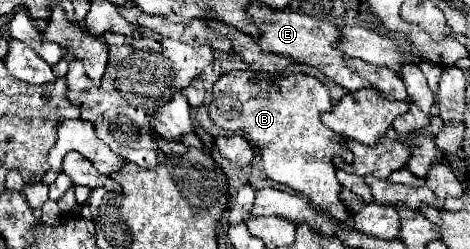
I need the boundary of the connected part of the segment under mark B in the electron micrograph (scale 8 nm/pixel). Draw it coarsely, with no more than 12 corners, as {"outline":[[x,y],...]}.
{"outline":[[231,71],[209,119],[257,145],[269,179],[349,217],[311,75]]}

